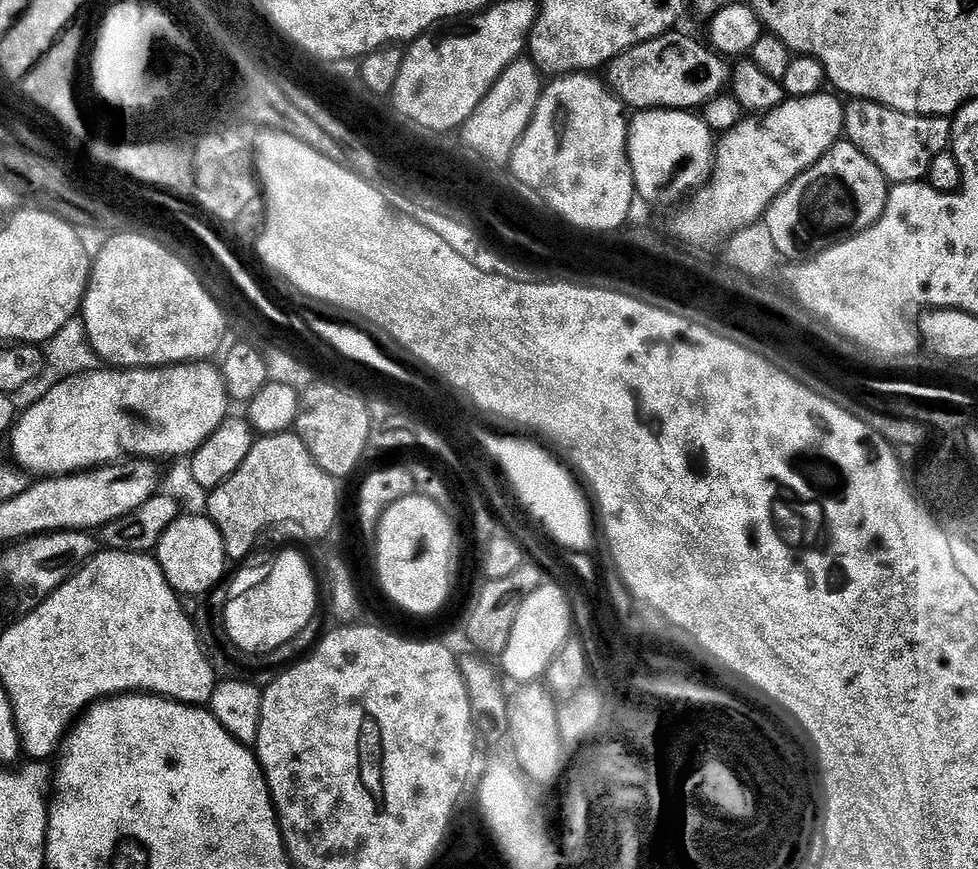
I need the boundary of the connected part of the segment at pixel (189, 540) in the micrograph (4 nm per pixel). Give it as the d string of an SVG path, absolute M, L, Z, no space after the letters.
M181 514L156 543L154 559L160 565L166 582L176 593L197 598L203 597L203 592L210 591L223 578L224 564L229 563L218 526L214 526L214 522L204 514L200 516Z

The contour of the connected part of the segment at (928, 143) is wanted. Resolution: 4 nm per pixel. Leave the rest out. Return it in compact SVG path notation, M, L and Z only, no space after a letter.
M853 99L844 110L843 135L847 143L858 146L858 150L882 170L889 182L914 184L927 177L934 157L949 151L952 120L947 116L911 116L872 100Z

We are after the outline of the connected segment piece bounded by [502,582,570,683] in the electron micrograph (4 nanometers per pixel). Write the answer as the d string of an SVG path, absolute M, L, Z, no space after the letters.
M545 582L524 599L518 610L518 618L514 618L514 630L510 630L510 642L506 642L506 650L502 657L502 672L505 677L517 679L520 683L530 683L539 681L545 675L547 660L544 659L544 638L550 640L551 658L553 653L556 653L556 650L552 650L554 640L564 640L570 631L570 625L555 615L565 601L565 597L560 594L559 586L552 582Z

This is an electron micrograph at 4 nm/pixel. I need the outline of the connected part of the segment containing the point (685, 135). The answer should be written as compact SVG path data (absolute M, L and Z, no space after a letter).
M650 108L637 111L631 117L628 126L628 161L647 196L655 196L656 191L668 185L671 175L675 176L676 187L682 188L688 168L694 165L703 168L712 157L714 133L699 115L691 111Z

